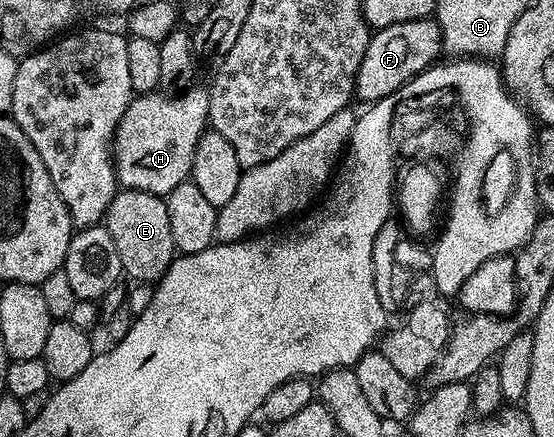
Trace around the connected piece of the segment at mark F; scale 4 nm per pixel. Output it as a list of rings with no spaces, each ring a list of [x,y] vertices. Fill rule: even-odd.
[[[436,18],[416,19],[415,21],[399,21],[386,27],[378,27],[370,34],[367,53],[363,53],[363,62],[359,64],[359,73],[353,86],[356,98],[362,99],[362,104],[377,103],[383,97],[395,93],[409,79],[415,79],[419,73],[442,58],[441,55],[441,27]]]

